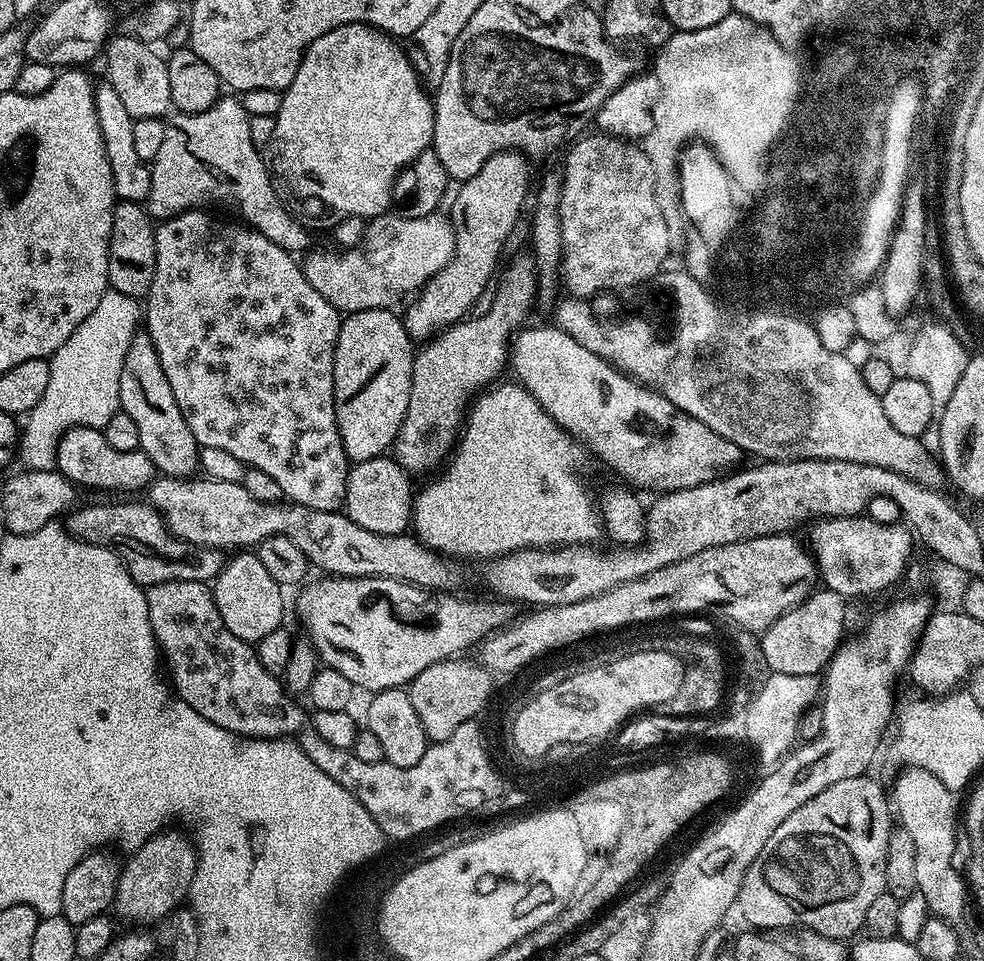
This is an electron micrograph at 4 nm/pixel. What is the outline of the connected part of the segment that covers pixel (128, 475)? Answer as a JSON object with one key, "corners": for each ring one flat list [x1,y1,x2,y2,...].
{"corners":[[71,428,65,432,56,447,55,471,61,472,81,489,101,488,104,492,143,493,158,475,154,462,150,462,145,452,139,448,114,450,114,446,106,442,103,431,98,428]]}

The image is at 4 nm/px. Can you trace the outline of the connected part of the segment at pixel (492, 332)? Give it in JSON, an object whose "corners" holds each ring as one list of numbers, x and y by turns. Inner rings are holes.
{"corners":[[531,255,528,256,516,256,509,264,507,261,503,265,498,278,500,289,492,300,489,312,481,316,473,315,445,328,435,339,425,343,421,352,419,349,415,353,408,409,394,443,394,459,406,473,439,469,445,457,453,451,470,401,481,390,501,379,500,371,510,360,512,337,527,321,524,319,528,311,533,311,536,302,538,264]]}

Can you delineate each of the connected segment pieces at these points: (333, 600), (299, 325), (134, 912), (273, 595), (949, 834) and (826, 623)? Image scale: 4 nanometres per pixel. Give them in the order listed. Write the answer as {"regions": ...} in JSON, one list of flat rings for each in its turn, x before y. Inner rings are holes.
{"regions":[[[342,576,320,579,324,580,301,587,300,597,296,600,296,612,308,627,307,639,327,667,338,670,338,674,346,674,352,685,371,694,387,688,404,688,412,683,415,676,422,674,426,666,459,657,466,648,473,649,481,640,500,631,514,619,513,605,496,598,462,600,444,590,420,588,394,578]],[[193,210,156,224,156,269,146,297,146,331,154,342,154,350,158,350,166,382,170,382,170,390,174,390,174,402,178,402,178,410,182,410,182,418,186,418,186,426,190,426,190,434,194,434,201,449,214,447,224,450,248,468,257,468,262,470,262,474,270,474,270,478,282,486,285,497,291,503,335,512,343,505,350,467,336,425,334,406,334,350,340,333,341,313,330,302,326,302,326,298,322,298,322,294,318,294,310,282,306,282,301,261,293,253,282,250,282,246,274,246,270,238,243,223,227,224,212,216,215,215,208,210]],[[172,831,156,833,123,861,116,887,114,912,128,923,125,925,155,925,157,920,185,903,196,869,196,849,187,835,184,837,182,833]],[[244,550,235,553,225,563,223,570,213,581,212,589,219,616,227,629,242,641,255,644,283,623,284,600,281,585,274,582,254,552]],[[905,767,903,769,904,772,900,777,896,780,896,785,893,786,892,792,890,788,890,800,894,805,895,815,898,817,899,827,904,828,910,833,910,838,914,841,914,874,918,878,918,882,916,883,916,891,921,892,922,895,926,898,926,906,928,907,929,913,933,917,946,920,949,922,959,921,959,916,964,912,964,892,966,896,966,880,962,875,961,869,960,872,956,869,956,828,958,832,958,808,956,812,956,799,957,797,952,793,952,791,947,788,945,784,943,784,937,776,934,774,930,774,926,770,922,770,921,768,910,768]],[[821,587,770,625,759,637,769,673,819,677,845,639,848,608,844,604,847,604,845,596]]]}

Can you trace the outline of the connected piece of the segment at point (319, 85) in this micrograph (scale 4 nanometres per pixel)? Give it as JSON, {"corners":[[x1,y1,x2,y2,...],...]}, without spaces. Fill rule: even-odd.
{"corners":[[368,24,338,26,334,30,322,34,322,38,318,38,306,49,302,62,298,66,298,74,294,74,294,82,290,82,290,86,283,89,284,101,275,116,274,134,266,149,266,163,268,171,272,173,272,184,280,196,281,202,301,224,309,229,332,228,335,224,350,219,351,216,375,218,385,215,389,211,388,203,392,200,392,187,396,184,396,175,403,168,405,171,416,161,418,154,422,154,432,146,434,114,436,113,433,97,426,91,415,63,410,56,408,60,407,54,396,44,399,43,387,32,380,32]]}

